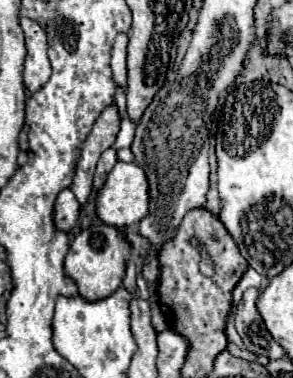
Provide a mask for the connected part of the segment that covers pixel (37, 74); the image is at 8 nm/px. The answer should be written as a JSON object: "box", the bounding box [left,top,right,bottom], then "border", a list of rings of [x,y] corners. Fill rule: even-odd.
{"box":[20,18,50,92],"border":[[[20,18],[20,26],[26,38],[26,60],[24,60],[24,84],[30,92],[38,92],[50,80],[50,62],[48,62],[48,40],[44,28],[30,20]]]}

